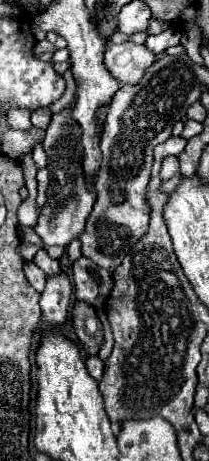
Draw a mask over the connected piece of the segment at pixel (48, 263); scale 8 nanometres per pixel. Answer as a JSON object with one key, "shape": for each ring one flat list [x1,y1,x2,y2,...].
{"shape":[[37,250,37,254,33,256,33,264,35,264,35,266,39,266,45,274,59,274,59,272,61,272,59,260,51,258,45,250]]}

